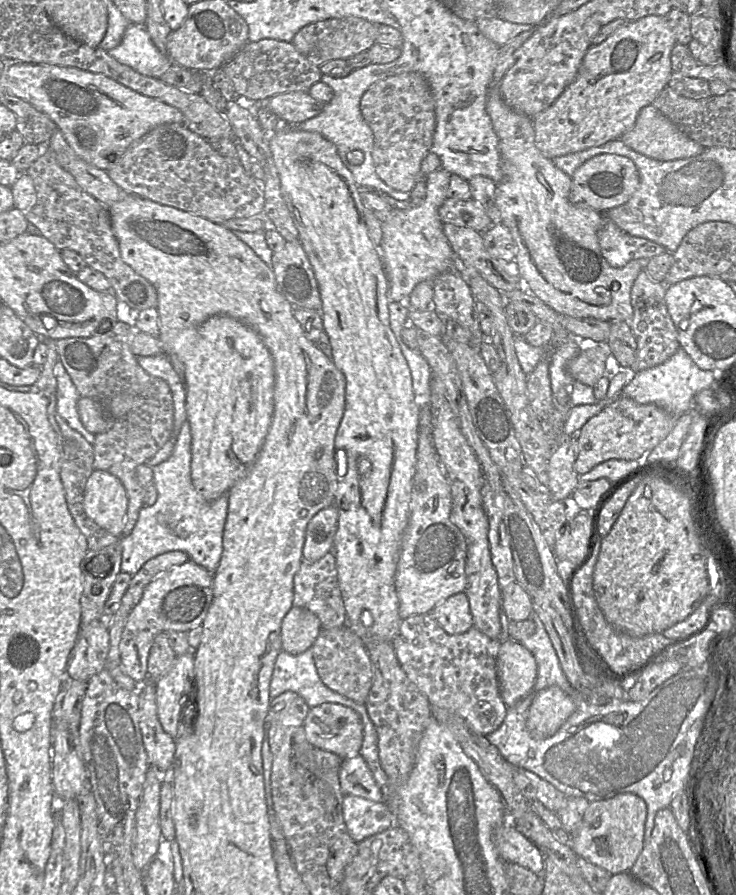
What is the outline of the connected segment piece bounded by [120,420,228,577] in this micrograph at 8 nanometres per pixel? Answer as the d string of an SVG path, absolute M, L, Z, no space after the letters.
M187 420L181 425L172 454L168 459L152 467L153 485L157 490L157 500L152 506L142 506L136 524L127 536L120 537L120 570L134 576L150 559L169 552L183 551L194 563L214 574L223 551L224 526L228 513L228 496L222 495L213 501L205 500L193 487L191 481L191 430Z

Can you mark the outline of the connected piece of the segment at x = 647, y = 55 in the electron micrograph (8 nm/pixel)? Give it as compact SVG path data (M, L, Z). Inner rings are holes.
M649 15L639 20L629 21L604 42L591 46L574 82L549 108L533 118L537 148L547 158L554 160L559 156L577 153L620 139L634 127L641 109L651 105L661 91L668 86L673 72L671 52L676 44L675 35L666 17Z

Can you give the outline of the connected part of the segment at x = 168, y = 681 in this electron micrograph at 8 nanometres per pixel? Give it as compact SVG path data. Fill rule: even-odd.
M194 652L177 656L170 671L155 685L159 721L164 731L176 739L181 715L195 690Z

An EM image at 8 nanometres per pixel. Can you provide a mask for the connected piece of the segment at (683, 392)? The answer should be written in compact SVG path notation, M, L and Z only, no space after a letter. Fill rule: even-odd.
M681 347L664 363L652 368L630 373L630 380L621 395L632 398L639 404L654 404L678 419L694 407L694 396L712 387L715 383L711 370L701 370Z

